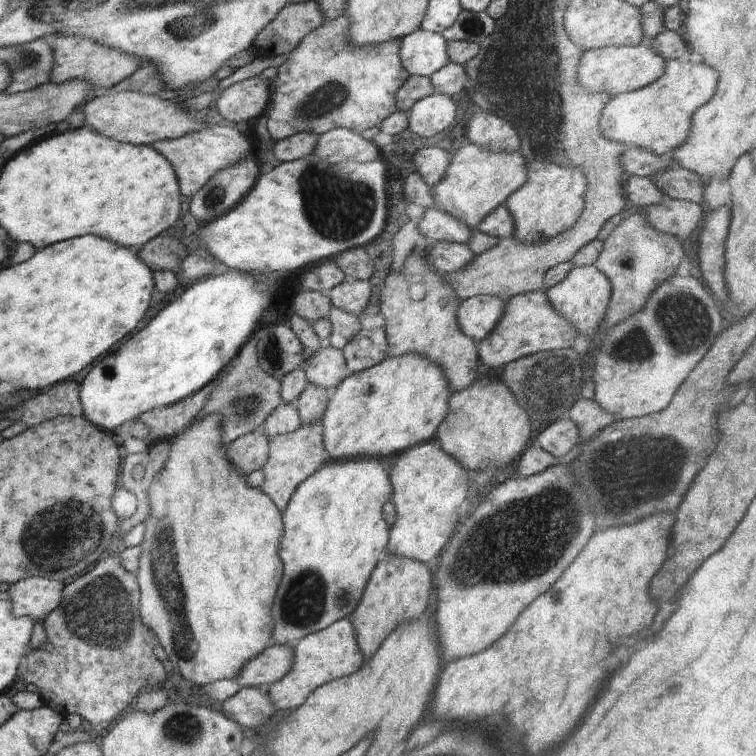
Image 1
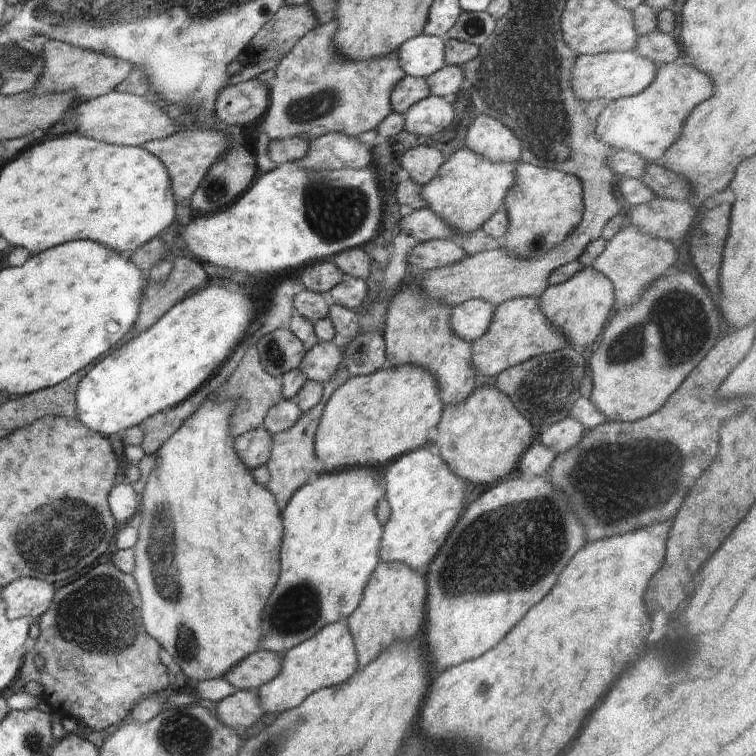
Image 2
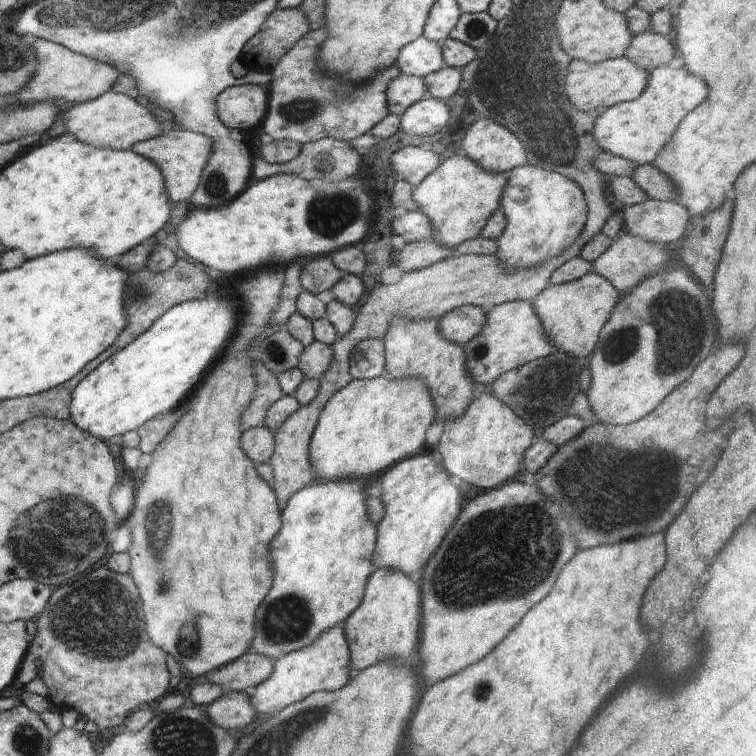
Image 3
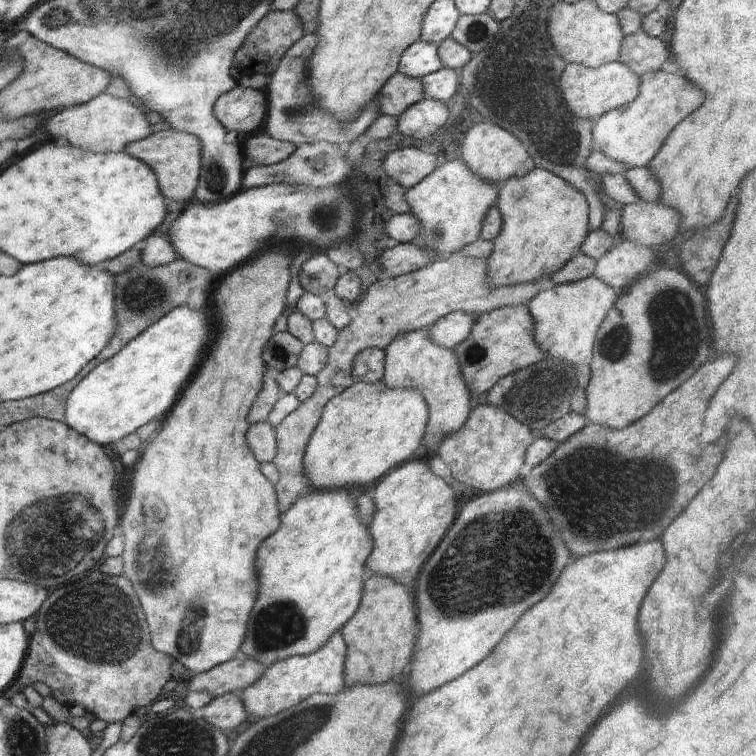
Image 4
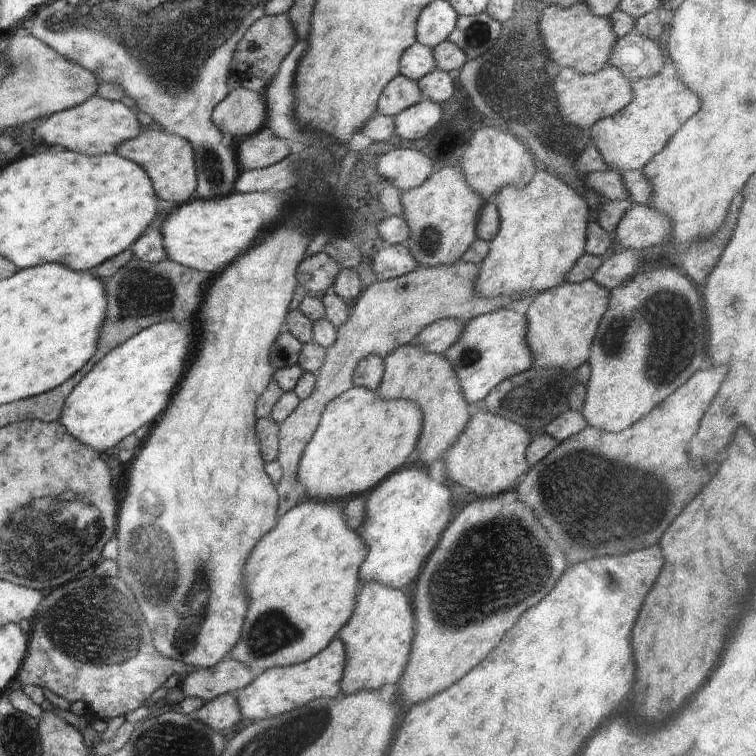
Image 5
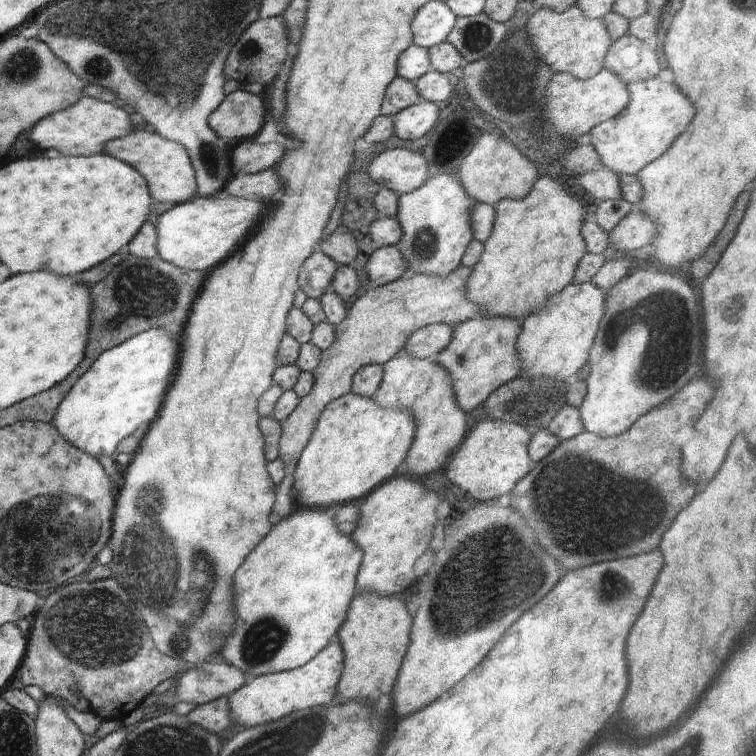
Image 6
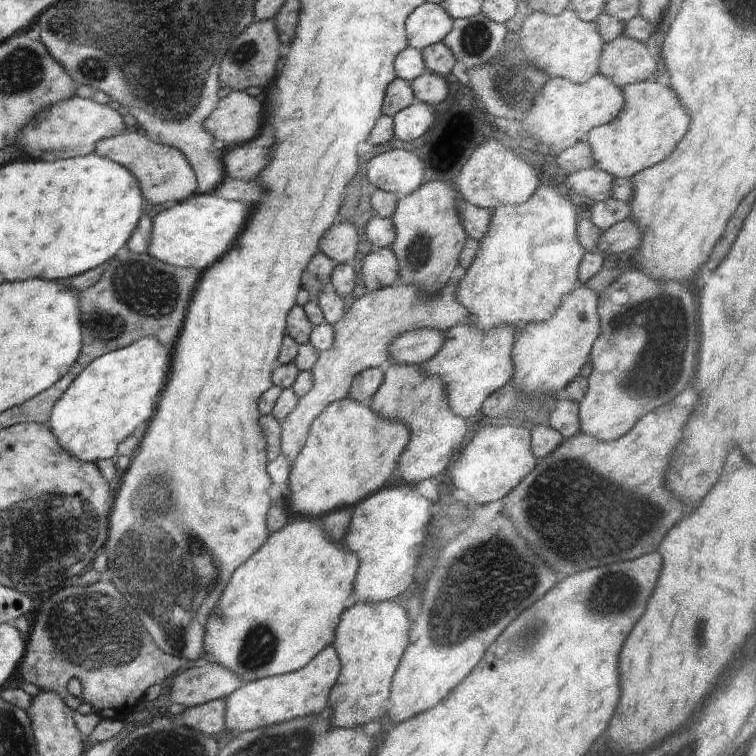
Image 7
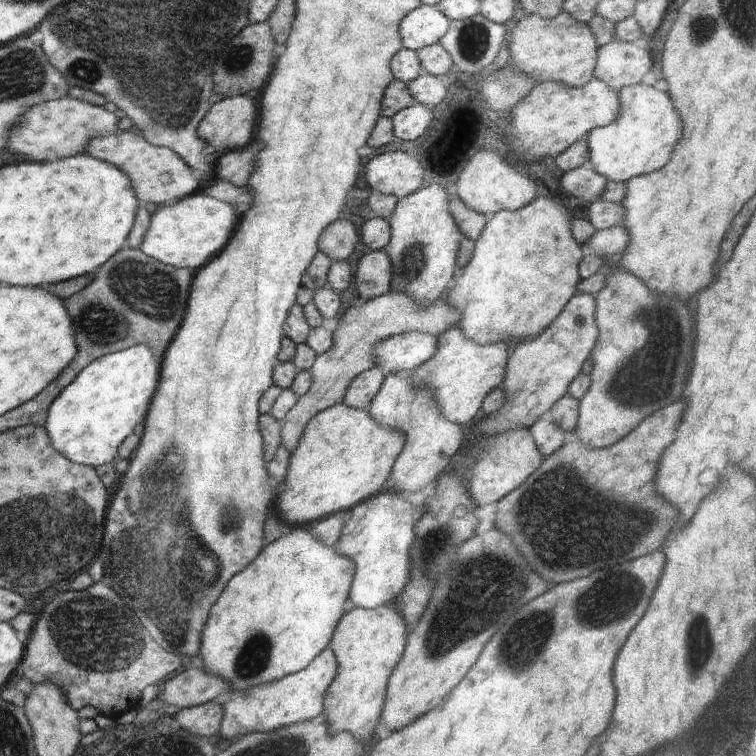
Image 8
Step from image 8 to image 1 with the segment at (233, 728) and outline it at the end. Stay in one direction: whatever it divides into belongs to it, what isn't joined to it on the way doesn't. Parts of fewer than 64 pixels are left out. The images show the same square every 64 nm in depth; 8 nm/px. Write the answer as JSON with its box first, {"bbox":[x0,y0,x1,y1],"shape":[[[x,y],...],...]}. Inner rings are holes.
{"bbox":[267,619,365,710],"shape":[[[351,619],[337,620],[318,632],[308,634],[298,641],[298,644],[292,648],[292,652],[294,652],[294,658],[292,658],[290,670],[267,690],[274,704],[274,710],[296,709],[304,704],[308,696],[319,686],[338,680],[342,676],[354,674],[361,668],[365,659],[356,642],[356,632]]]}

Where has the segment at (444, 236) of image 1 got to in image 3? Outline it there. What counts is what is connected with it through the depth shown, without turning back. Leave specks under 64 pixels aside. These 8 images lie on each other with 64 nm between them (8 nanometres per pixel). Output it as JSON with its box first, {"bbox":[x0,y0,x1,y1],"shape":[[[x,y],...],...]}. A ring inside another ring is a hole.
{"bbox":[391,211,434,243],"shape":[[[407,211],[404,215],[394,218],[391,226],[394,236],[399,236],[407,243],[424,238],[432,239],[434,236],[434,226],[430,218],[420,211]]]}

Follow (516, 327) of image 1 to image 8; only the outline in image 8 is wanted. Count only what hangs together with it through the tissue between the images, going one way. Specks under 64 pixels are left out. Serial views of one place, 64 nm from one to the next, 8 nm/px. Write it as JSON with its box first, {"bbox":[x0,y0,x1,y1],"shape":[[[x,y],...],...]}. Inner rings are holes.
{"bbox":[409,325,508,426],"shape":[[[454,325],[438,336],[438,348],[434,356],[409,375],[414,384],[432,390],[432,396],[446,420],[463,426],[478,414],[486,394],[504,382],[508,358],[506,342],[478,344]]]}

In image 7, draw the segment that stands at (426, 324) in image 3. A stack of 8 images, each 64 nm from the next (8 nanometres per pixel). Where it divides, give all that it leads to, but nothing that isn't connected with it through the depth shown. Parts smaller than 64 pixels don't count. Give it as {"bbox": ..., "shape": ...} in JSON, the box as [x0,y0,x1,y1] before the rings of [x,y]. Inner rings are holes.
{"bbox":[368,364,467,487],"shape":[[[386,364],[384,367],[384,381],[378,388],[378,392],[373,396],[371,403],[368,405],[378,416],[386,418],[386,420],[396,420],[402,422],[408,432],[410,432],[410,440],[406,444],[400,458],[398,466],[394,473],[397,481],[404,482],[408,486],[415,487],[422,480],[434,478],[438,474],[442,474],[444,470],[448,470],[449,465],[460,455],[464,437],[467,436],[467,424],[460,416],[456,416],[450,406],[448,406],[448,398],[446,398],[446,390],[444,384],[438,376],[428,376],[421,365],[416,364]]]}

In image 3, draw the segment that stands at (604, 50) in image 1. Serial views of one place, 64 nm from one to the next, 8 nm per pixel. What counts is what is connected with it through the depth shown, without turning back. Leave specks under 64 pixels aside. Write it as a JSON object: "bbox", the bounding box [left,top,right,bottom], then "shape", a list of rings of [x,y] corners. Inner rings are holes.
{"bbox":[566,56,648,110],"shape":[[[626,56],[614,58],[614,60],[605,60],[604,62],[598,62],[598,64],[592,64],[592,62],[586,62],[586,60],[572,60],[570,68],[568,68],[568,80],[566,82],[568,82],[566,90],[568,90],[570,100],[574,102],[576,108],[604,110],[612,104],[638,98],[646,88],[648,71],[636,66]]]}

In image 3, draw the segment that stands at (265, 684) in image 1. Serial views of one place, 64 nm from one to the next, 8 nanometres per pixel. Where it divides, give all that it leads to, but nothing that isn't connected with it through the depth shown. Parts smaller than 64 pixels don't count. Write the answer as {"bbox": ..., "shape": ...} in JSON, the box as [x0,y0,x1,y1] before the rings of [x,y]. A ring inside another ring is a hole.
{"bbox":[200,651,273,695],"shape":[[[246,651],[234,662],[208,672],[200,680],[216,684],[222,692],[245,692],[247,695],[272,674],[273,663],[254,652]]]}

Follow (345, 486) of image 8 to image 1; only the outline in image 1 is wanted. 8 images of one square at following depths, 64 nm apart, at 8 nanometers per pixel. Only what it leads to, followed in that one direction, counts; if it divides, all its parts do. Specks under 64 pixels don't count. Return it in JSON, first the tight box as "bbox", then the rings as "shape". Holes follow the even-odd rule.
{"bbox":[322,354,452,462],"shape":[[[402,354],[398,358],[388,358],[376,364],[376,366],[370,366],[370,368],[362,370],[362,372],[357,372],[356,374],[348,374],[344,379],[340,381],[340,384],[330,392],[330,398],[324,410],[322,417],[322,424],[324,427],[324,434],[322,434],[322,440],[324,440],[324,452],[326,452],[327,460],[336,460],[336,462],[344,462],[348,459],[357,459],[357,458],[385,458],[386,460],[393,460],[395,458],[386,458],[388,454],[398,455],[401,452],[404,452],[407,448],[412,448],[417,444],[428,443],[434,440],[434,437],[437,434],[438,425],[446,418],[448,414],[448,400],[451,398],[452,390],[450,390],[450,382],[446,378],[446,372],[432,360],[428,360],[426,356],[418,356],[418,354]]]}

